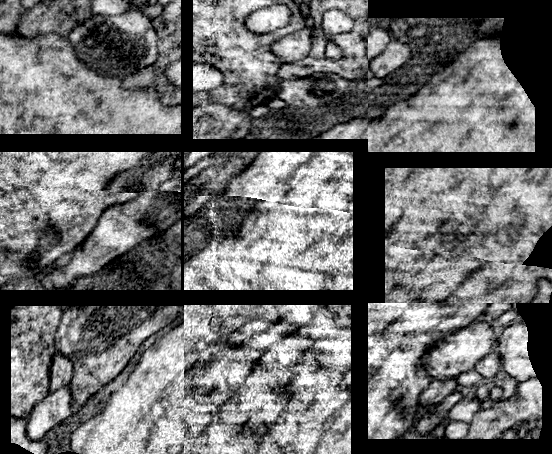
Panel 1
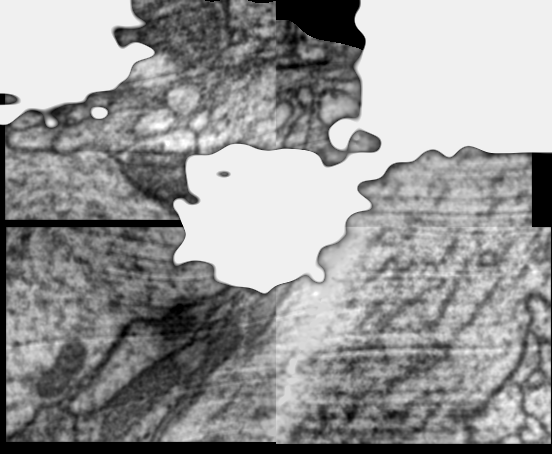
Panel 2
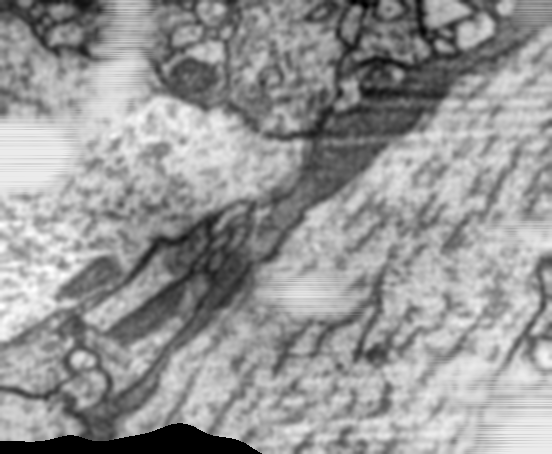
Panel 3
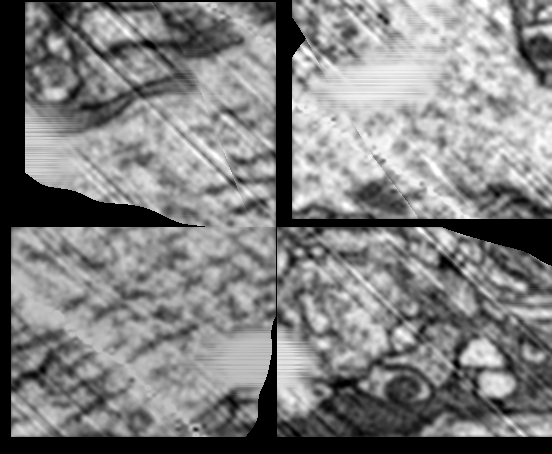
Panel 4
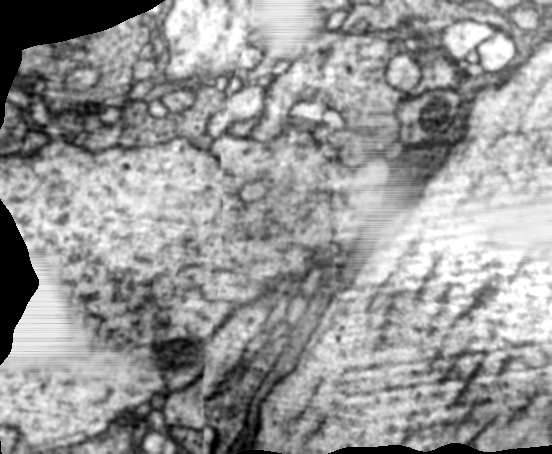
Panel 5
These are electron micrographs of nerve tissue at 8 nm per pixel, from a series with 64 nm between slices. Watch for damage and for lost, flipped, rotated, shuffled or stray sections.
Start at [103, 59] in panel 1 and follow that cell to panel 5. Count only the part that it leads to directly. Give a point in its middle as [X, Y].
[240, 114]

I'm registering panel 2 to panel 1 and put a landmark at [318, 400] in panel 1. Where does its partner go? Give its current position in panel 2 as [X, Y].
[342, 437]

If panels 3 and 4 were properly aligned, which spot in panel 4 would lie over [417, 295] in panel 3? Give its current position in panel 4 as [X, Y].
[76, 364]

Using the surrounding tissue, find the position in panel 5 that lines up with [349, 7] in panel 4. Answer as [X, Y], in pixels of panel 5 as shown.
[64, 247]

